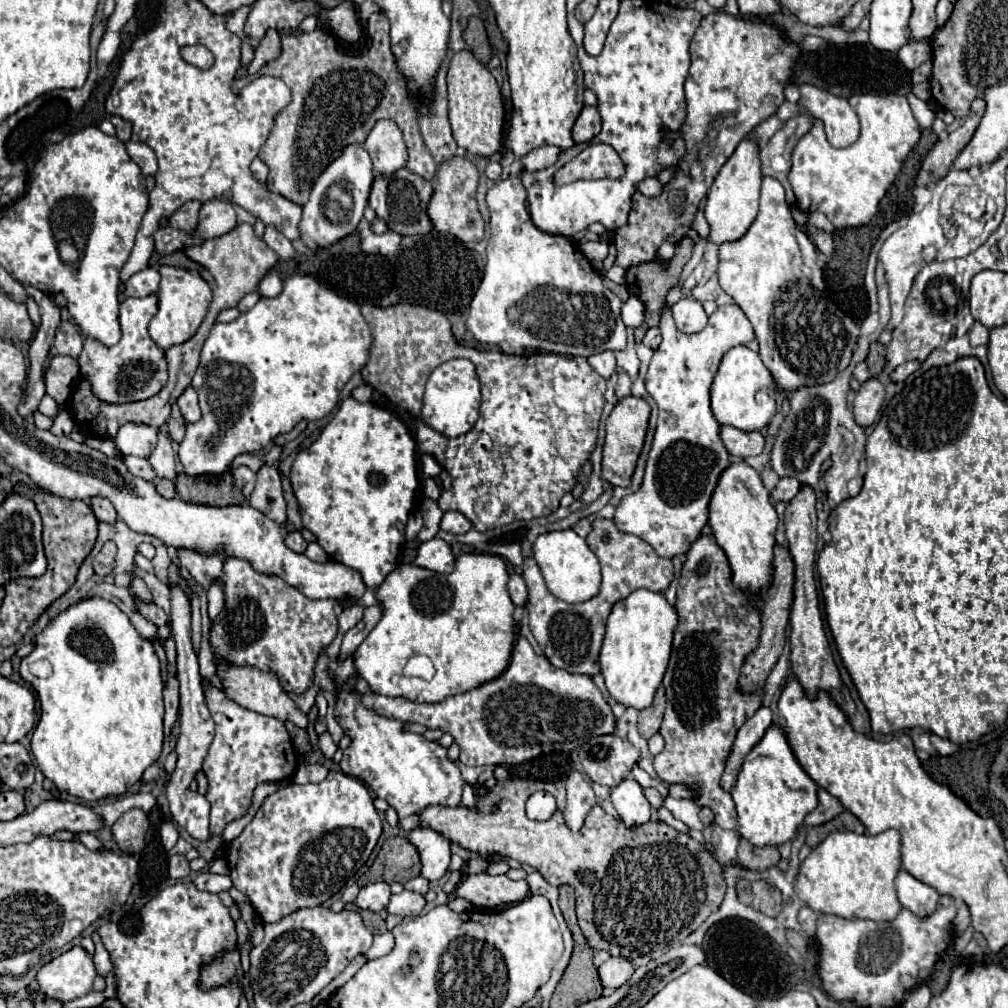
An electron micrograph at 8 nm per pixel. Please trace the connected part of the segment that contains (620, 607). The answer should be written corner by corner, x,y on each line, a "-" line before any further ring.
641,588
613,606
605,626
599,664
601,674
605,676
607,690
617,702
637,710
651,706
653,694
667,670
675,628
677,612
661,592

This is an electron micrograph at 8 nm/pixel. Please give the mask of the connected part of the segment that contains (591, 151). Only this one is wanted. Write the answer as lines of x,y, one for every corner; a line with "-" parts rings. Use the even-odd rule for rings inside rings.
591,144
571,162
559,168
553,176
555,184
569,184
575,180
591,178
621,178
625,174
625,164
609,144

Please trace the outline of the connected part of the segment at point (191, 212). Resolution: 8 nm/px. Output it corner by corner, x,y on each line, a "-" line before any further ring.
197,200
183,204
183,208
179,208
179,210
169,218
169,226
171,226
171,228
177,228
177,230
191,232
191,230
197,226
199,208
201,208
201,202
197,202

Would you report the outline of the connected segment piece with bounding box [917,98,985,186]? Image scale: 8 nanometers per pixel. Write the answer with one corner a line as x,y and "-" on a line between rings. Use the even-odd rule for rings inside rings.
975,98
971,104
967,122
963,126
959,126
955,132
951,132
945,140
939,140
925,156
919,176
917,176
917,186
929,186
949,172
953,160
959,156
959,152
967,146
967,142
975,134
983,114
985,114
985,100

